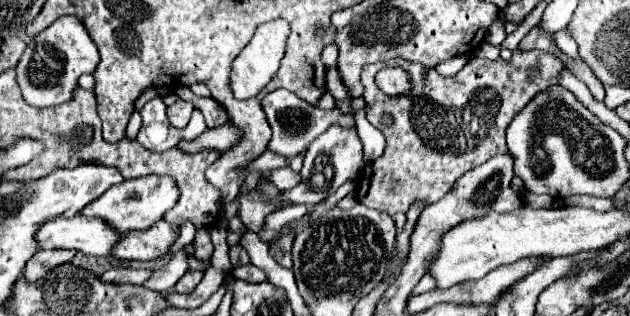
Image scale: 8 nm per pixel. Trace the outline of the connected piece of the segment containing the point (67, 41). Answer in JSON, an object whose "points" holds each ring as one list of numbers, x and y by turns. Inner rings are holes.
{"points":[[62,16,52,26,42,30,36,38,32,38,22,54,16,70,18,84,22,88,22,96,32,106,56,106,72,98,72,90,78,86,78,78,82,74,92,74,98,64,98,48,86,26,76,16]]}

